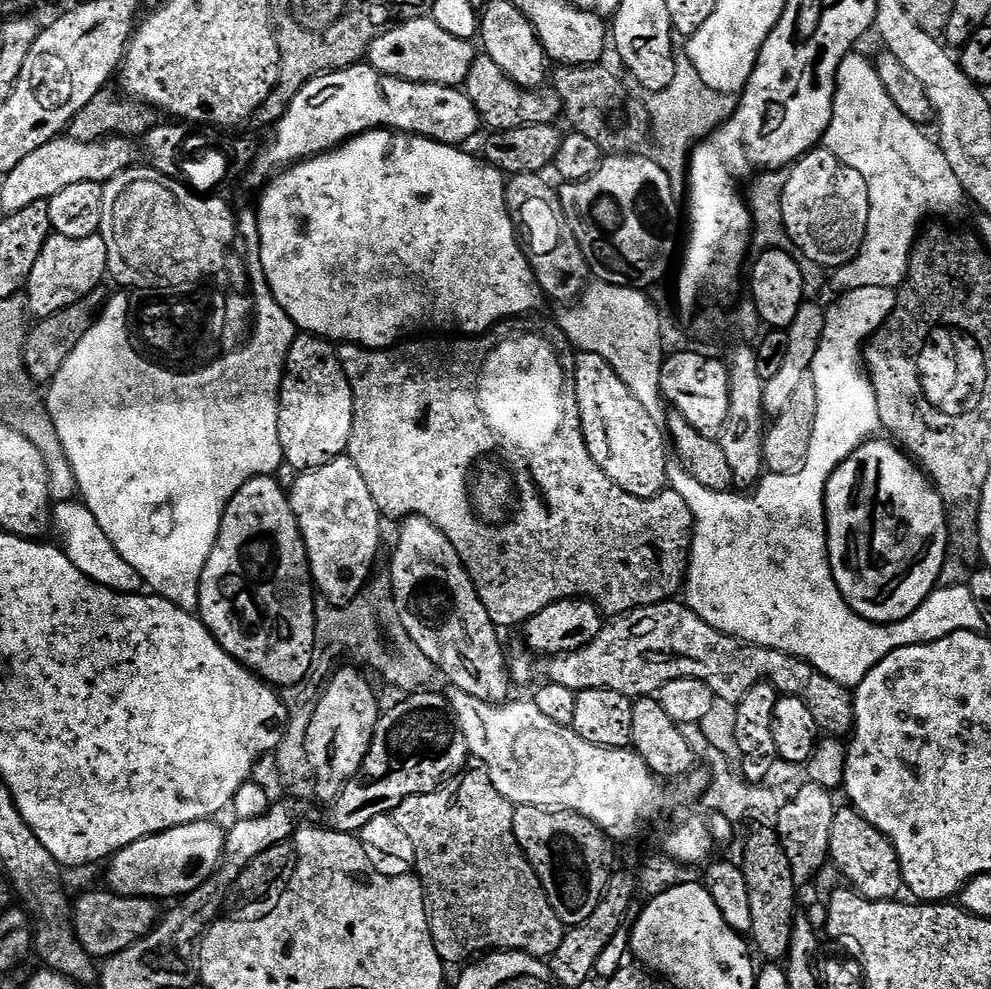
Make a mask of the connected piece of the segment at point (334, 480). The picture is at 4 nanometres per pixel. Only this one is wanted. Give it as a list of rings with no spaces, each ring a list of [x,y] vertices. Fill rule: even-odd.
[[[347,454],[297,476],[300,477],[292,488],[290,484],[290,499],[306,546],[315,591],[333,606],[348,604],[365,591],[364,583],[376,564],[380,552],[380,511],[374,498],[370,498],[370,490],[366,490],[366,482],[362,482],[362,474],[358,474],[358,466]]]

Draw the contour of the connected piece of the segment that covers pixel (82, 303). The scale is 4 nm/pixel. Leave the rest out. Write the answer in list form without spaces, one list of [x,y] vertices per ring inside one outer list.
[[[99,287],[94,289],[86,298],[58,310],[58,314],[50,314],[45,320],[36,320],[27,329],[24,338],[24,371],[28,373],[28,379],[36,386],[47,386],[52,383],[53,378],[58,374],[62,362],[70,358],[74,346],[82,342],[86,330],[95,322],[100,315],[105,304],[108,303],[109,293],[104,293],[105,289]]]

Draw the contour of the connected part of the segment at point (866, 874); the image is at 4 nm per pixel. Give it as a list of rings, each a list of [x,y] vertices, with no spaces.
[[[851,806],[837,807],[834,822],[830,822],[830,864],[838,869],[845,881],[868,900],[891,900],[892,880],[900,880],[900,863],[894,846],[877,830],[856,813]]]

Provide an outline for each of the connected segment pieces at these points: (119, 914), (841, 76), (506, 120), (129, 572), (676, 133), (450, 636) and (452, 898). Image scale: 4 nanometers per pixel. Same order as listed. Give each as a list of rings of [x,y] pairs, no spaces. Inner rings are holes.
[[[107,890],[84,892],[70,908],[72,929],[93,958],[107,958],[126,950],[155,928],[162,912],[157,901],[145,896],[119,896]]]
[[[850,54],[838,66],[836,83],[832,93],[832,117],[822,141],[823,147],[834,155],[850,170],[858,170],[862,178],[866,178],[866,190],[870,198],[870,218],[866,226],[866,238],[860,247],[860,253],[848,264],[835,269],[830,276],[830,288],[836,294],[850,290],[876,286],[878,288],[899,289],[908,274],[908,263],[912,257],[912,246],[921,231],[920,223],[933,212],[936,216],[944,216],[947,212],[956,212],[966,197],[958,178],[954,178],[954,170],[950,170],[950,162],[946,162],[946,154],[942,154],[939,143],[928,136],[923,136],[921,125],[910,122],[882,86],[875,65],[871,59]]]
[[[483,54],[477,55],[475,62],[470,66],[468,77],[462,85],[462,91],[476,107],[481,121],[487,127],[489,124],[488,128],[495,131],[530,127],[532,124],[555,125],[564,111],[556,92],[519,88],[506,74],[502,74],[502,70],[498,70],[498,66],[494,66],[489,56]]]
[[[75,500],[70,503],[55,503],[50,518],[52,523],[54,522],[59,536],[62,537],[60,542],[64,551],[82,574],[86,574],[95,584],[100,584],[113,592],[135,595],[143,591],[145,587],[144,579],[141,578],[134,566],[130,566],[114,550],[113,543],[103,533],[98,520],[94,518],[94,514],[90,513],[89,508],[86,507],[83,501]]]
[[[680,54],[676,56],[674,79],[670,86],[666,86],[666,90],[661,92],[651,93],[647,99],[648,120],[652,123],[650,140],[653,145],[657,144],[655,155],[659,157],[659,166],[666,178],[670,178],[673,193],[683,193],[693,148],[707,140],[720,125],[732,117],[732,111],[738,103],[737,97],[710,90],[710,86],[702,82],[698,70],[694,70],[694,66],[688,61],[687,55]]]
[[[410,516],[401,524],[404,525],[396,536],[396,549],[392,552],[392,604],[405,634],[412,639],[417,653],[428,659],[435,671],[453,684],[451,687],[455,691],[465,692],[488,704],[505,703],[509,699],[510,674],[506,669],[506,656],[504,660],[504,652],[500,649],[501,633],[492,623],[490,614],[486,614],[486,608],[482,606],[454,546],[446,534],[426,518]]]
[[[461,771],[430,794],[418,794],[414,798],[406,798],[406,802],[399,804],[390,814],[394,818],[394,822],[398,822],[402,834],[406,834],[406,838],[410,838],[410,846],[414,846],[414,854],[416,855],[414,872],[424,885],[424,904],[428,907],[428,925],[430,926],[434,946],[438,950],[441,960],[448,966],[460,963],[460,965],[463,965],[481,954],[503,951],[524,952],[527,956],[550,958],[554,954],[554,950],[558,950],[558,946],[562,946],[566,925],[558,918],[554,906],[550,906],[550,902],[542,890],[542,882],[534,874],[530,862],[525,858],[524,852],[520,849],[520,844],[516,840],[514,834],[514,806],[505,796],[498,794],[498,790],[490,782],[487,771],[468,771]]]

